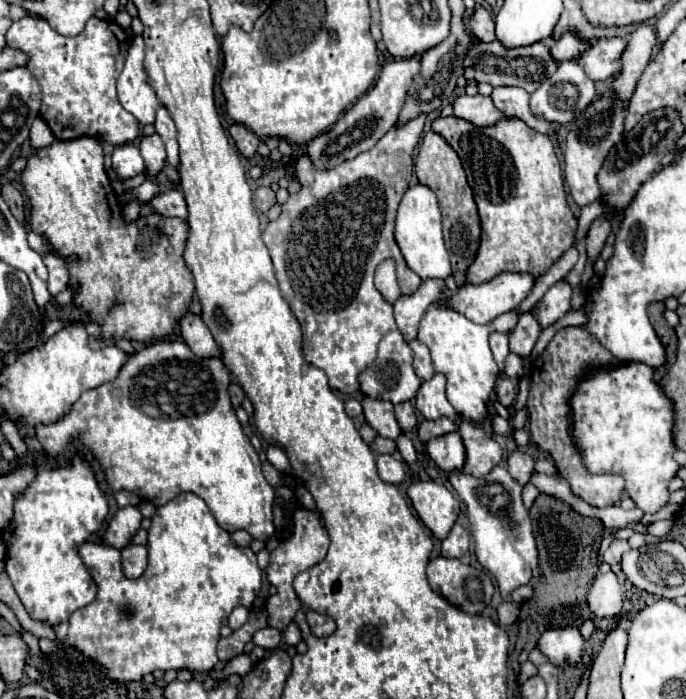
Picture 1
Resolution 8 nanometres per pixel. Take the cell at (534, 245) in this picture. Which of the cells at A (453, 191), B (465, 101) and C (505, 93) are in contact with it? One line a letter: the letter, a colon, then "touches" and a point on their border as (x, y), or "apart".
A: touches (472, 194)
B: touches (476, 125)
C: touches (528, 125)

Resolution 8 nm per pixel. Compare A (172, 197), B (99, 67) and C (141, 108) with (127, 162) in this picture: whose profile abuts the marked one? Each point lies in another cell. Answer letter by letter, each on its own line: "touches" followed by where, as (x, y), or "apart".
A: apart
B: touches (125, 142)
C: apart

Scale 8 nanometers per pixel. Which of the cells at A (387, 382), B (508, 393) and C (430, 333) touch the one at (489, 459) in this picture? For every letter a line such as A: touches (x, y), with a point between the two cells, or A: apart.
A: apart
B: apart
C: touches (469, 422)

